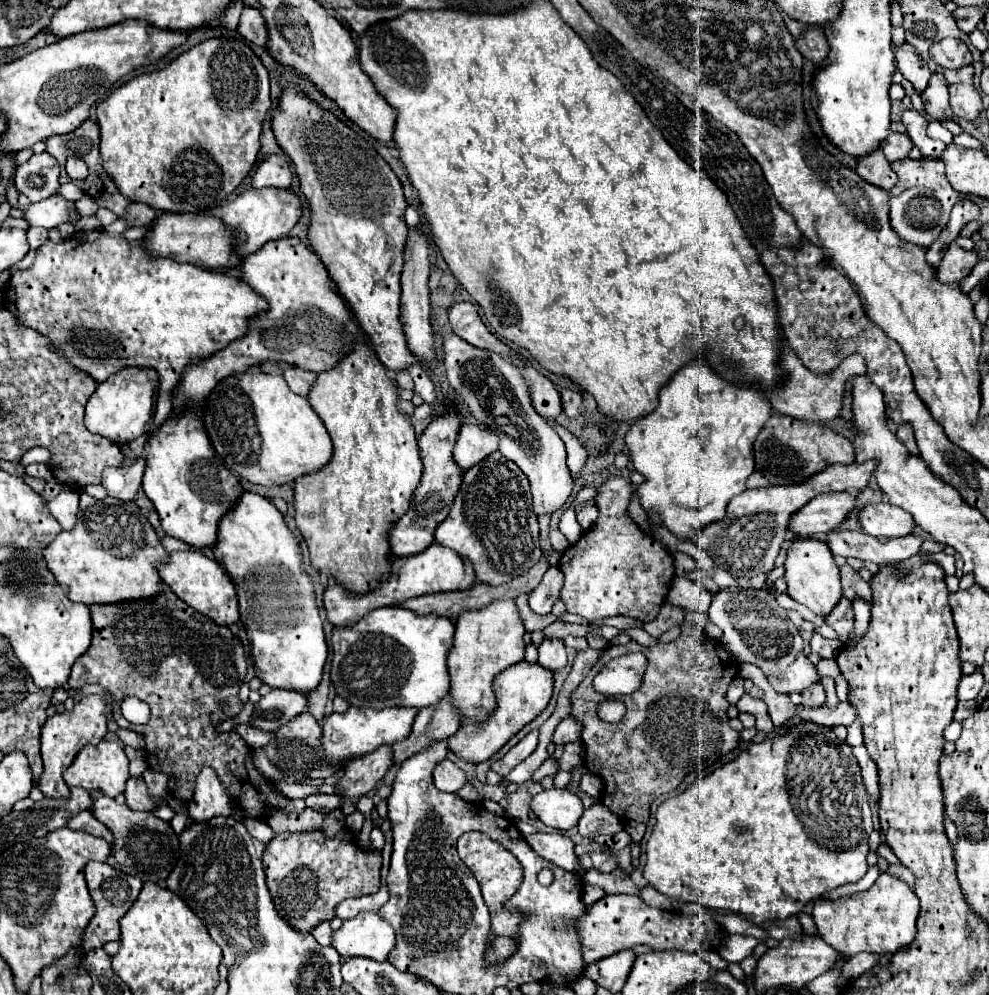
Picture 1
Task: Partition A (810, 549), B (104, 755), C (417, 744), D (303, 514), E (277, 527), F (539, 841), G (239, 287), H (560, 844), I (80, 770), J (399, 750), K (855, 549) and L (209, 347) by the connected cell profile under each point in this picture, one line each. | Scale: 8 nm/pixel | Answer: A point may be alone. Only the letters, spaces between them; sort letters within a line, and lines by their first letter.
A
B I
C J
D
E
F H
G L
K

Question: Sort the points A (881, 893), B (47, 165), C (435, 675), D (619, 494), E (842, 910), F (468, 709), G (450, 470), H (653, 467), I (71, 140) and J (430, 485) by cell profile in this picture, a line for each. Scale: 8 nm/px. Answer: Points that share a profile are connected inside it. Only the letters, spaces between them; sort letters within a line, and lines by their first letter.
A E
B
C
D
F
G J
H
I

